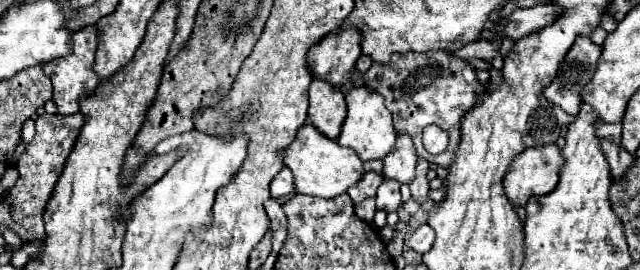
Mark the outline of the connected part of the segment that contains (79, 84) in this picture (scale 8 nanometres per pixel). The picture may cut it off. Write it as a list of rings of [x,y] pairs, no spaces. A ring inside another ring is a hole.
[[[88,25],[80,31],[76,31],[74,33],[74,51],[72,51],[72,55],[52,59],[52,61],[44,63],[44,73],[52,79],[52,87],[54,87],[54,97],[52,99],[58,107],[58,113],[62,113],[62,115],[78,113],[80,111],[80,97],[90,95],[98,87],[98,77],[92,73],[94,53],[96,53],[96,47],[98,47],[96,31],[98,29],[94,25]]]

